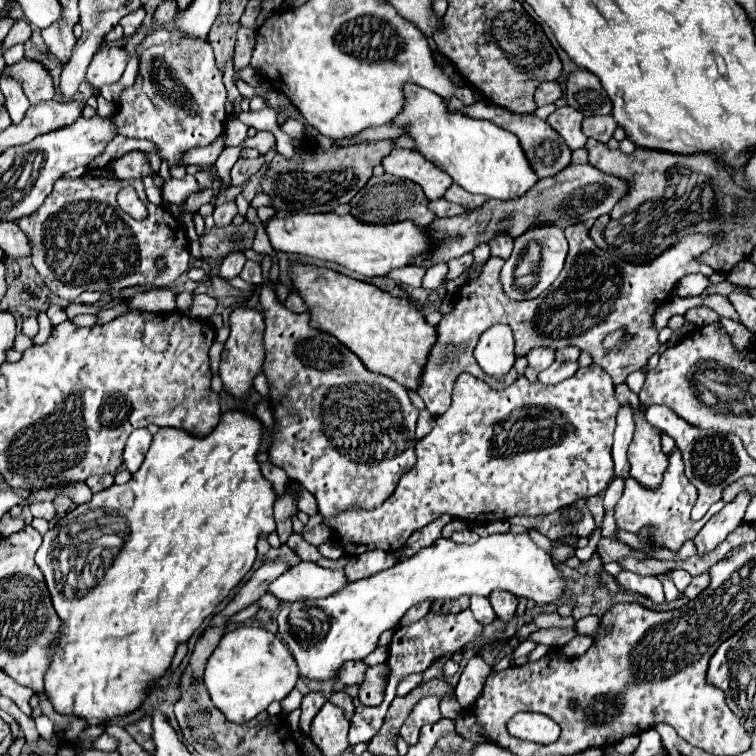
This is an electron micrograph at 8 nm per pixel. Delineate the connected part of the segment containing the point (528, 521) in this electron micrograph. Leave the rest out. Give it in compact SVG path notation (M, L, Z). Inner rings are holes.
M578 499L574 505L556 509L550 515L540 515L540 517L512 517L508 519L510 525L522 525L526 529L536 529L548 539L556 541L564 535L578 535L578 537L588 537L592 533L594 517L586 505L586 499Z

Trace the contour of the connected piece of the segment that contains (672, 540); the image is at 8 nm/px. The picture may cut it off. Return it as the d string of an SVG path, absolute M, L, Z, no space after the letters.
M674 449L670 459L668 459L668 469L664 473L664 479L658 487L654 487L654 489L644 487L632 477L626 481L624 495L616 505L616 525L624 531L630 531L630 533L636 533L638 527L648 525L648 527L652 527L652 531L656 531L656 535L660 535L660 547L676 551L682 547L684 541L694 539L696 533L704 527L704 523L718 511L718 503L716 503L716 509L708 511L700 521L692 521L690 511L696 503L696 497L698 497L696 487L684 475L682 455L678 449Z

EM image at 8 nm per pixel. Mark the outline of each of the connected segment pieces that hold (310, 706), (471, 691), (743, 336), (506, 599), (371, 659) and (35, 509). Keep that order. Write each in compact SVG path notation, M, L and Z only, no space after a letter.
M310 691L308 695L304 695L302 699L302 717L300 717L300 727L304 729L304 733L310 733L310 721L312 717L316 715L316 711L320 711L320 707L326 703L326 697L324 693L320 691Z
M474 655L468 661L468 665L464 667L462 677L456 685L456 699L462 707L470 707L478 699L484 679L490 675L490 671L492 671L492 667L482 659L482 655Z
M722 317L722 319L720 319L720 323L722 323L722 325L724 325L724 329L730 333L732 343L734 343L734 347L736 347L736 349L744 349L746 345L750 345L750 343L754 341L754 333L752 333L752 331L748 331L742 323L736 323L736 321L728 319L728 317Z
M492 591L492 595L488 597L494 611L496 611L496 617L502 621L502 623L510 623L516 619L516 607L518 607L518 597L514 595L508 595L506 591Z
M378 647L370 655L368 655L363 661L369 666L378 665L384 663L388 658L388 648Z
M34 503L34 505L30 505L30 511L34 517L46 519L46 521L54 519L54 505L52 503Z

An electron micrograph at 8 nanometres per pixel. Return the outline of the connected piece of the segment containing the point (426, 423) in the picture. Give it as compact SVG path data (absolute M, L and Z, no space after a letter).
M422 411L418 417L418 425L416 425L416 437L418 439L426 437L432 431L432 427L434 427L434 417L428 415L428 411Z

